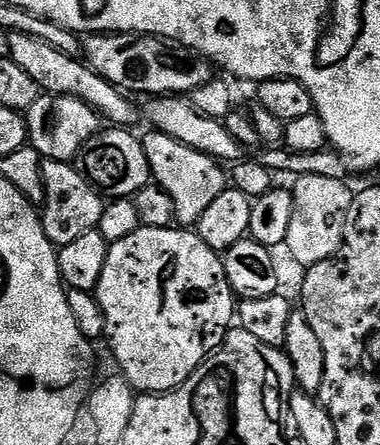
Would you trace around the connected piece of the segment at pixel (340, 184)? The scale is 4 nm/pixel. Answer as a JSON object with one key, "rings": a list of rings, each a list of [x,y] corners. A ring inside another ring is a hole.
{"rings":[[[299,176],[293,183],[292,223],[288,226],[285,251],[290,251],[291,258],[301,266],[324,262],[329,256],[334,256],[342,245],[348,206],[354,200],[354,192],[346,180],[336,178]]]}

